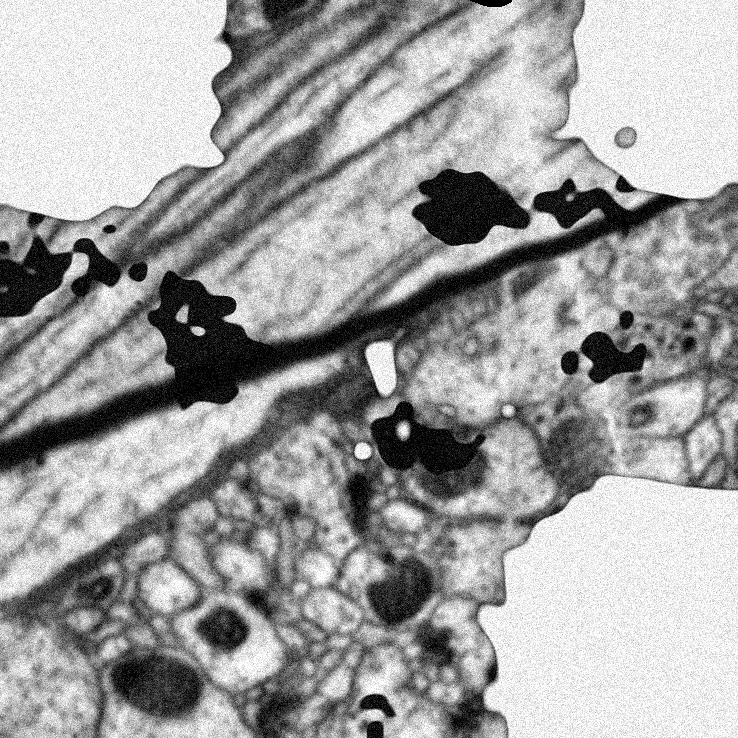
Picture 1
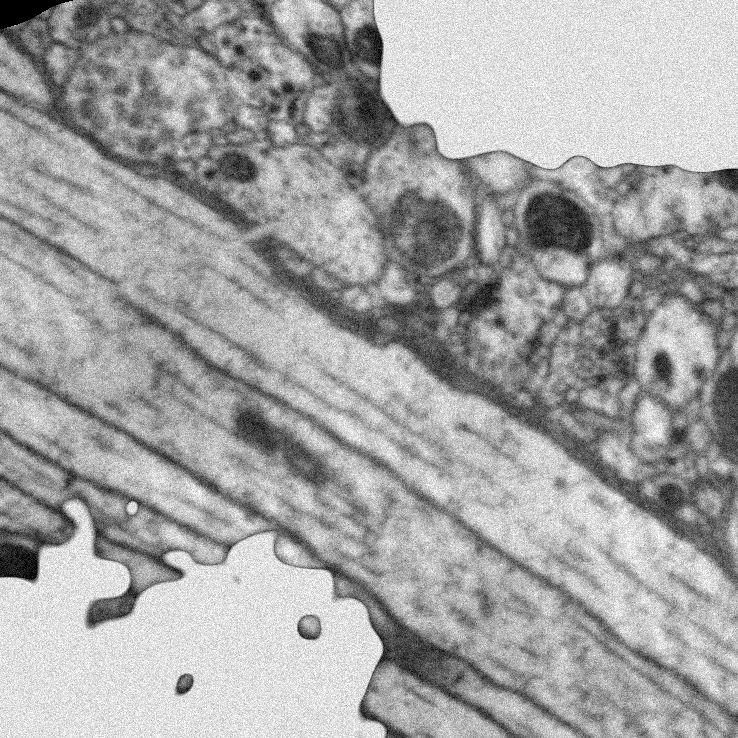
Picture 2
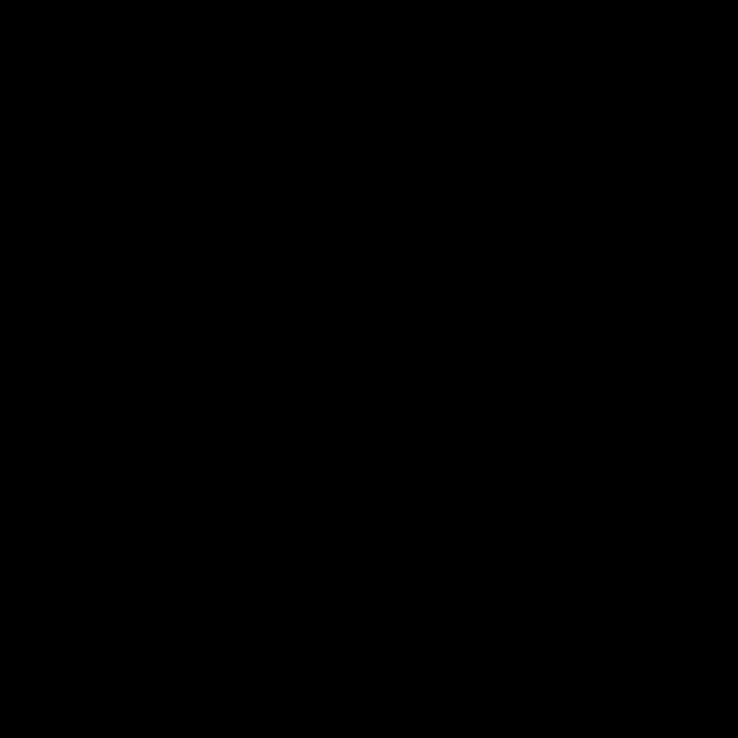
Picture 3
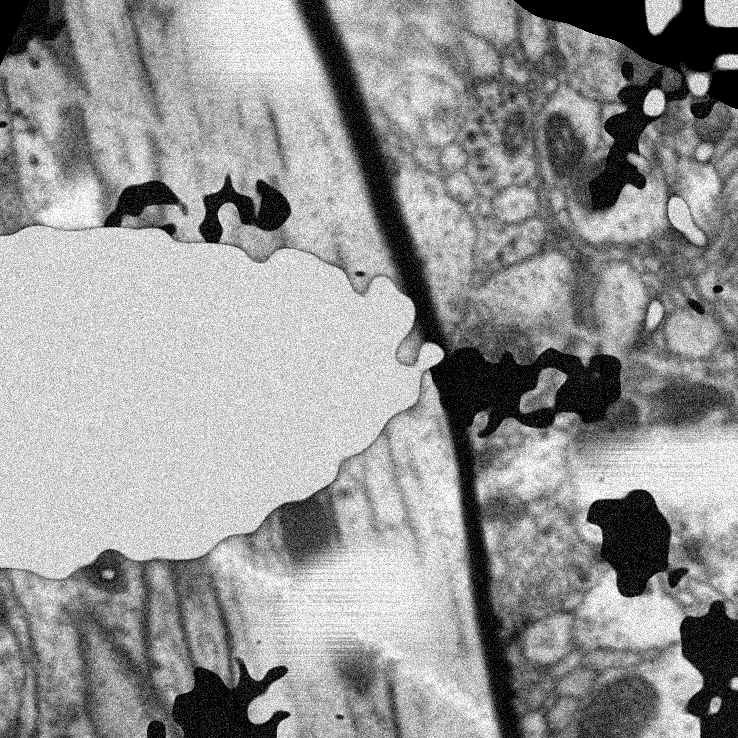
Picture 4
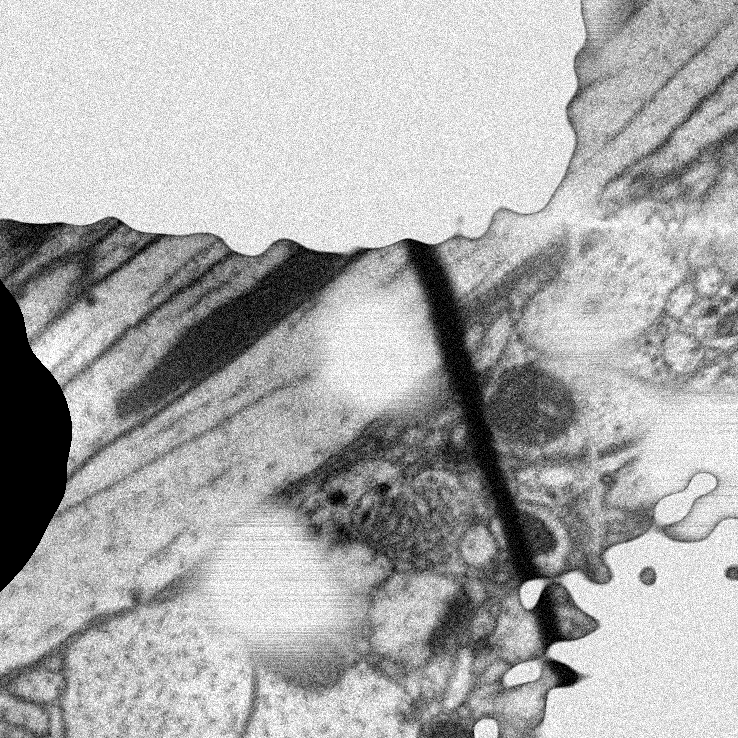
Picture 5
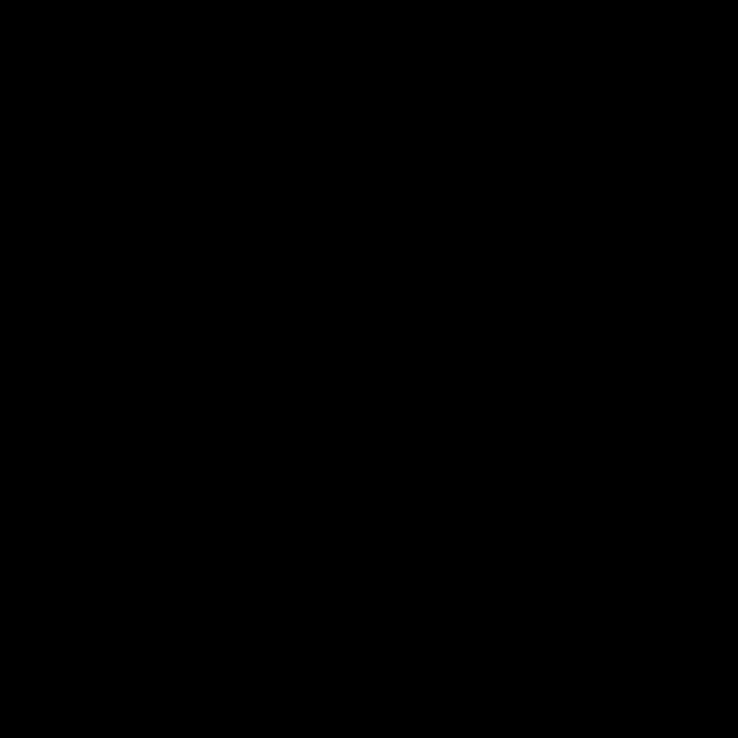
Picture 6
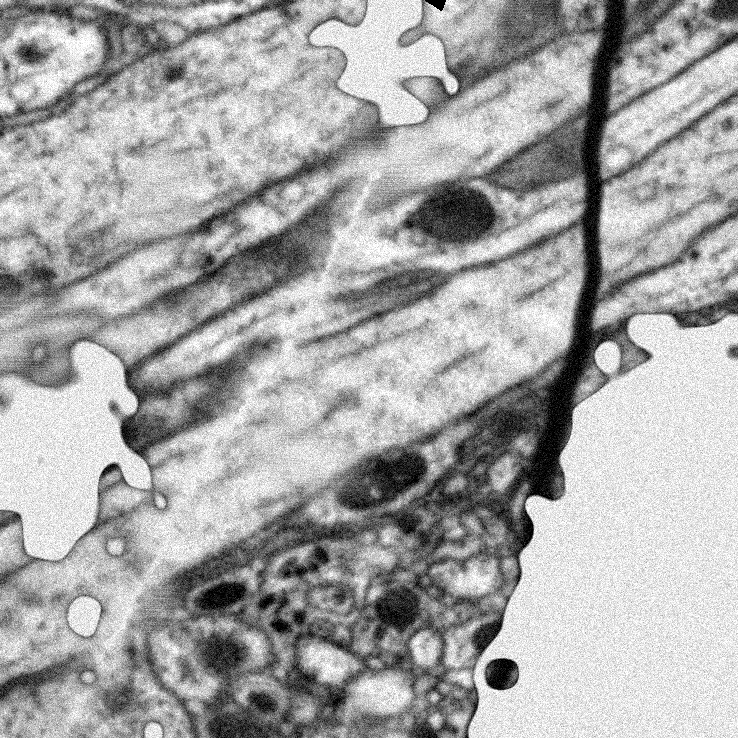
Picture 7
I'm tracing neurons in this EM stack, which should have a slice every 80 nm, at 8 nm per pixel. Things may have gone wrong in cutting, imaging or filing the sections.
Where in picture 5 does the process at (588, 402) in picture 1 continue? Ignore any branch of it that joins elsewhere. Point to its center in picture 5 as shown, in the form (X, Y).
(684, 354)

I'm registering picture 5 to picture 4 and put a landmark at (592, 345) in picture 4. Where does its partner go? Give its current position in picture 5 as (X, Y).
(585, 481)

